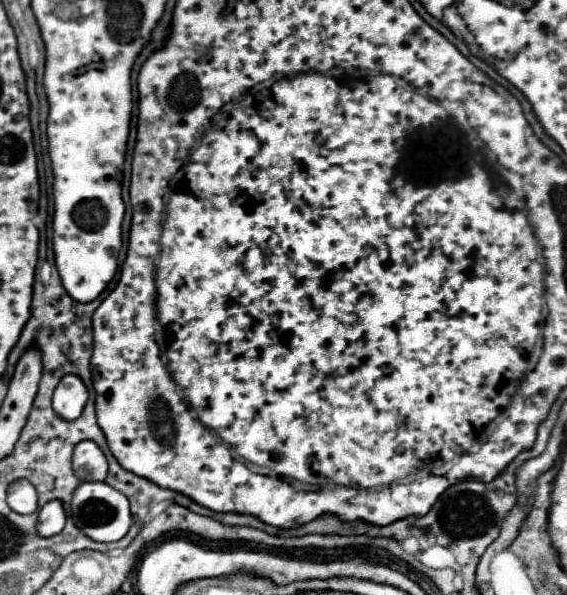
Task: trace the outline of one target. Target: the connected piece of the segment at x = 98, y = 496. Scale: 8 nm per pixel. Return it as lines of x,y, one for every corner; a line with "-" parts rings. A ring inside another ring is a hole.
81,483
73,495
71,517
77,523
77,527
93,541
105,541
105,543
119,541
121,537
127,535
131,527
131,511
127,497
121,491
109,487
107,483

